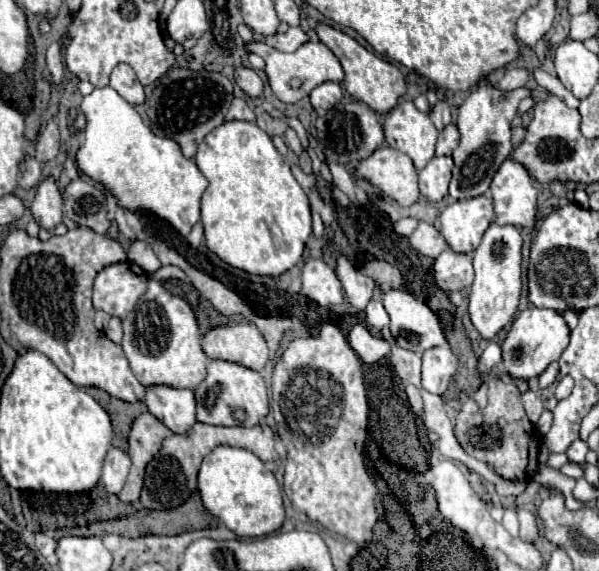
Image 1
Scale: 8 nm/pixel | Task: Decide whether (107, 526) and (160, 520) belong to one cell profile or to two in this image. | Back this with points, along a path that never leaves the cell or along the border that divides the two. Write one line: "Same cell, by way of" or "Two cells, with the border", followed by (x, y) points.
Same cell, by way of (134, 522)

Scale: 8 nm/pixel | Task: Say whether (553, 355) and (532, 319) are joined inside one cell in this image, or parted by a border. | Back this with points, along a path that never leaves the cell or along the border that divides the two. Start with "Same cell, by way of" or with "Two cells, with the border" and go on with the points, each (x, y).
Same cell, by way of (549, 336)

